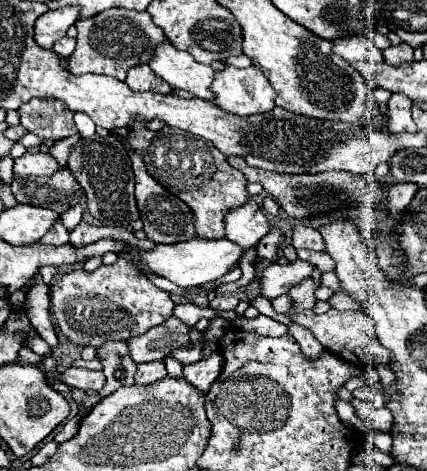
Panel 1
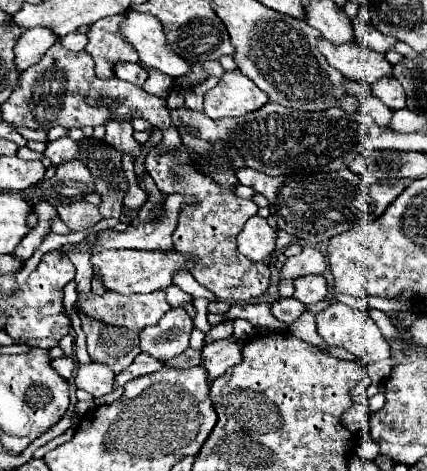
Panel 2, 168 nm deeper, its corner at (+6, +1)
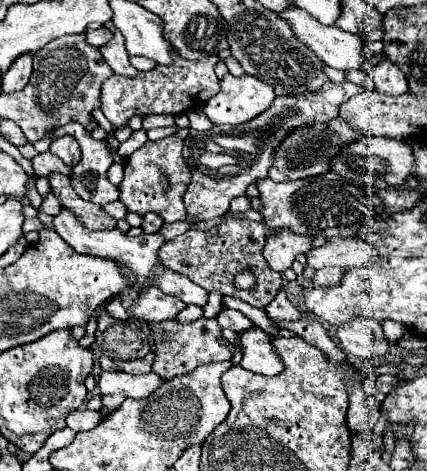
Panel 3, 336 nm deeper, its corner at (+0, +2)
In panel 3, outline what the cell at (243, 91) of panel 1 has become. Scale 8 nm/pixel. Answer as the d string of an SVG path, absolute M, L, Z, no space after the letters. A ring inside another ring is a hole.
M226 74L220 80L220 92L214 94L206 104L204 112L212 120L212 124L242 124L272 104L276 98L274 90L254 76L232 76Z

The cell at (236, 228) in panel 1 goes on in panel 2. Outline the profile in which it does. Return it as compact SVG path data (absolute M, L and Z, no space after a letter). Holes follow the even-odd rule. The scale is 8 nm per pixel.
M254 215L238 235L238 251L252 261L266 261L274 255L276 231L266 219Z

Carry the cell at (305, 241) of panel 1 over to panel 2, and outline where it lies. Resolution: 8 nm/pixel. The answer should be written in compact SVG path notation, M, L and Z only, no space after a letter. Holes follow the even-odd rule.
M304 247L300 255L290 257L284 267L282 267L282 279L296 279L302 275L312 275L312 273L324 273L326 269L326 259L324 255L314 249L314 247Z

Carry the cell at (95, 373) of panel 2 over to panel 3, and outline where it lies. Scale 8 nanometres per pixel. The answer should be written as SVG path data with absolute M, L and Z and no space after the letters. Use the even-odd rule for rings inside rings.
M102 370L98 378L98 390L100 394L122 394L128 398L146 398L150 396L158 384L162 384L162 378L154 372L144 376L132 376L120 370Z

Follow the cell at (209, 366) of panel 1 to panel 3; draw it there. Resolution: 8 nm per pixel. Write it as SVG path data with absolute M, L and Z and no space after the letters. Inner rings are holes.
M250 328L248 332L240 332L236 338L242 346L242 368L262 376L274 376L282 372L284 366L280 360L276 360L276 354L272 352L272 340L264 330Z

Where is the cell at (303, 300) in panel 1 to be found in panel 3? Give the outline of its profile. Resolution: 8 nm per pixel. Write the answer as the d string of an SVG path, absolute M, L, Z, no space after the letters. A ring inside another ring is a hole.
M322 268L322 270L316 270L312 284L316 288L320 288L320 286L328 288L328 286L336 286L340 282L340 278L342 278L342 268Z

